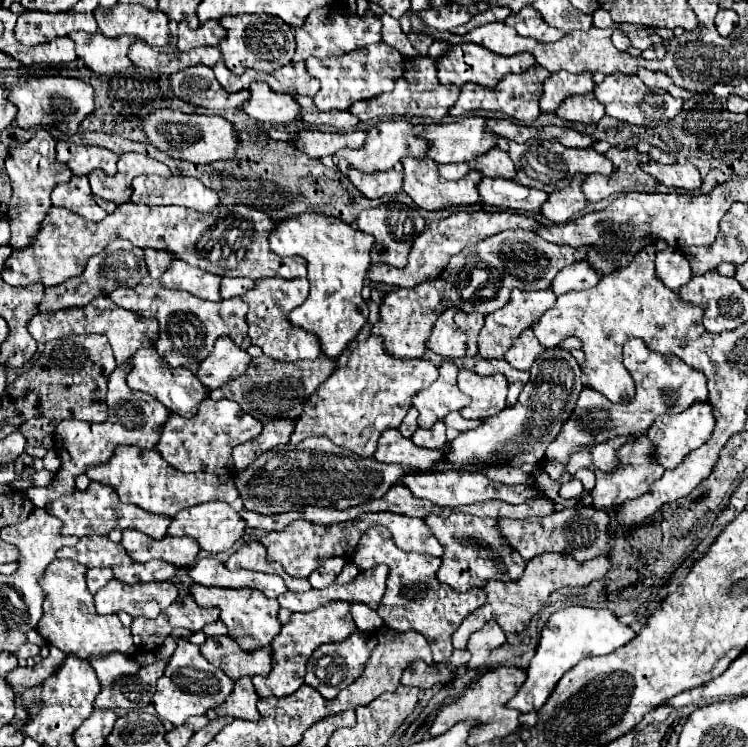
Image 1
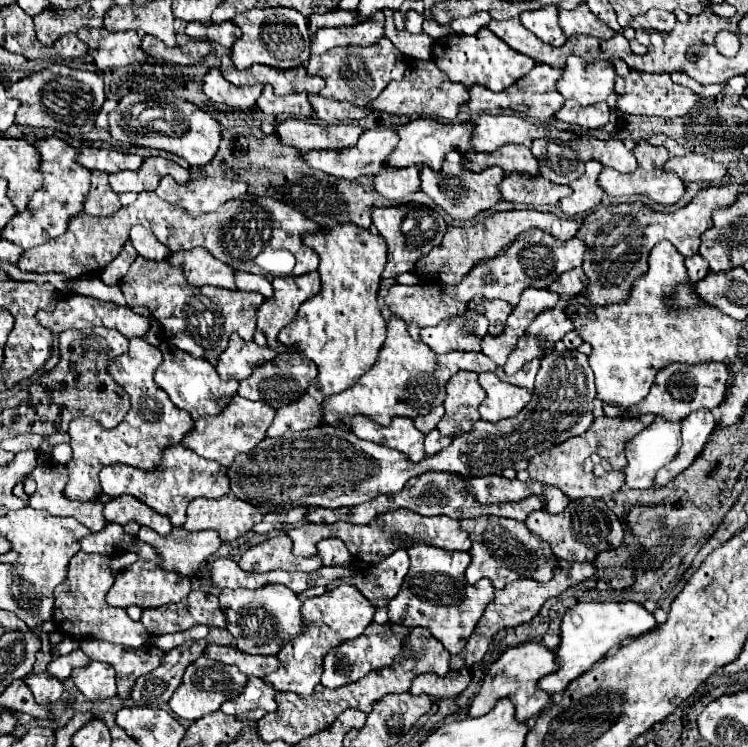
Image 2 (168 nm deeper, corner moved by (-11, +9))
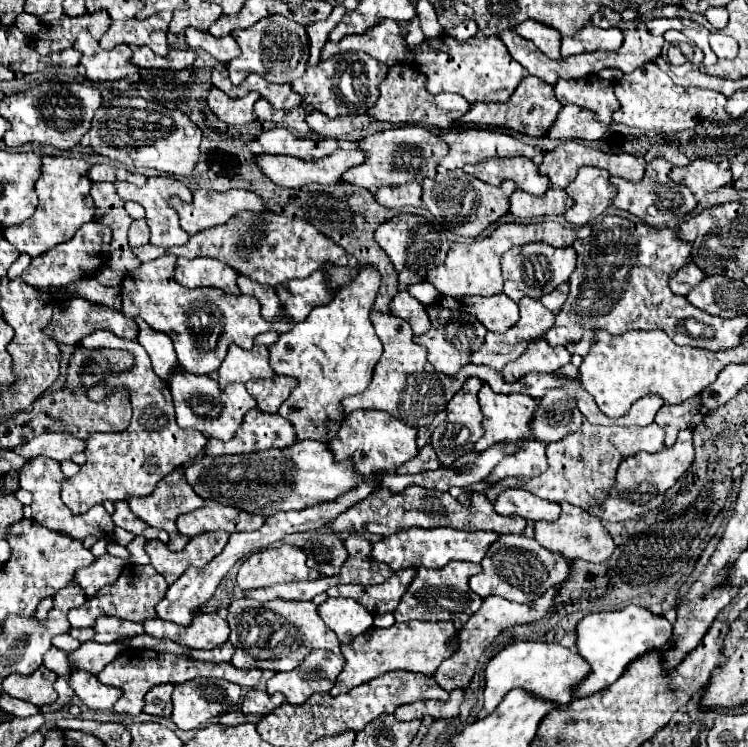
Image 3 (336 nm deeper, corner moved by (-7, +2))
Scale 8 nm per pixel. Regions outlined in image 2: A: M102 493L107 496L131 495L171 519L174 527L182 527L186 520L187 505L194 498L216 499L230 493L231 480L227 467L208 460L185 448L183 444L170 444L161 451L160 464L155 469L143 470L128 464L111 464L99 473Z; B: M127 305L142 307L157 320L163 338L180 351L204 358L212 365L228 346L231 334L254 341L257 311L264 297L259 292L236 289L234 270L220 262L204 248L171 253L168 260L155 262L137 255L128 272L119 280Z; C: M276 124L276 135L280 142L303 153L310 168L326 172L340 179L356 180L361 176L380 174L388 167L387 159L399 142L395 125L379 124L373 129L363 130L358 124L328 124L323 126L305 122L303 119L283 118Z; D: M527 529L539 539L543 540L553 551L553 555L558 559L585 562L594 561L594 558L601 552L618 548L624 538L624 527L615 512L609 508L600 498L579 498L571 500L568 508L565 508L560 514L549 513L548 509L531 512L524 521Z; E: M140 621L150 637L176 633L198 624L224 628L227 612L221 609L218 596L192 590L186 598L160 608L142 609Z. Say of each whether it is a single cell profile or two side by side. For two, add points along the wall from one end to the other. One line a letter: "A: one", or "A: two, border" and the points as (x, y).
A: one
B: two, border (168, 260), (192, 285), (210, 284), (236, 289)
C: two, border (364, 131), (353, 146), (340, 147), (337, 150), (311, 150), (303, 153)
D: one
E: one

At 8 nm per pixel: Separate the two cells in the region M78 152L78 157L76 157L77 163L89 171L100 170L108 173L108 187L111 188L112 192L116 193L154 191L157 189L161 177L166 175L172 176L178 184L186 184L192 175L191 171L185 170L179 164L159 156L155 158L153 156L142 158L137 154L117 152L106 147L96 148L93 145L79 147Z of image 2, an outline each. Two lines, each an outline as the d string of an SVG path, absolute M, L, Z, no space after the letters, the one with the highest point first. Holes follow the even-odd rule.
M86 145L78 148L77 163L89 171L100 170L105 173L118 173L123 170L139 169L143 158L137 154L117 152L108 148Z
M159 156L143 157L139 169L108 173L108 187L116 193L154 191L161 181L161 177L166 175L172 176L178 184L186 184L192 172Z

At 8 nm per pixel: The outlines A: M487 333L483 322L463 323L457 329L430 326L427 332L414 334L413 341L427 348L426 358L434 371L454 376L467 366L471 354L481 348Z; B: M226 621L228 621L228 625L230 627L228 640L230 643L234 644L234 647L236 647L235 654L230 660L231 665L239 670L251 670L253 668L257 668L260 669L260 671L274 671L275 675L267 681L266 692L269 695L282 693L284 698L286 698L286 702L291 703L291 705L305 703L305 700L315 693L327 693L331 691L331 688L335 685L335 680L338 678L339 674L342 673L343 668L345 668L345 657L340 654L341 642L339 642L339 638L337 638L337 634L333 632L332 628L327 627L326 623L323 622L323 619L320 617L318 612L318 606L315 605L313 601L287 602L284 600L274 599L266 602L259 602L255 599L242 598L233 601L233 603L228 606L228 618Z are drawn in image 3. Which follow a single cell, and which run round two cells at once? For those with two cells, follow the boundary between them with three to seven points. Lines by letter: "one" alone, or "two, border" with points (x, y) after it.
A: one
B: two, border (339, 654), (326, 649), (313, 649), (291, 670), (275, 673)

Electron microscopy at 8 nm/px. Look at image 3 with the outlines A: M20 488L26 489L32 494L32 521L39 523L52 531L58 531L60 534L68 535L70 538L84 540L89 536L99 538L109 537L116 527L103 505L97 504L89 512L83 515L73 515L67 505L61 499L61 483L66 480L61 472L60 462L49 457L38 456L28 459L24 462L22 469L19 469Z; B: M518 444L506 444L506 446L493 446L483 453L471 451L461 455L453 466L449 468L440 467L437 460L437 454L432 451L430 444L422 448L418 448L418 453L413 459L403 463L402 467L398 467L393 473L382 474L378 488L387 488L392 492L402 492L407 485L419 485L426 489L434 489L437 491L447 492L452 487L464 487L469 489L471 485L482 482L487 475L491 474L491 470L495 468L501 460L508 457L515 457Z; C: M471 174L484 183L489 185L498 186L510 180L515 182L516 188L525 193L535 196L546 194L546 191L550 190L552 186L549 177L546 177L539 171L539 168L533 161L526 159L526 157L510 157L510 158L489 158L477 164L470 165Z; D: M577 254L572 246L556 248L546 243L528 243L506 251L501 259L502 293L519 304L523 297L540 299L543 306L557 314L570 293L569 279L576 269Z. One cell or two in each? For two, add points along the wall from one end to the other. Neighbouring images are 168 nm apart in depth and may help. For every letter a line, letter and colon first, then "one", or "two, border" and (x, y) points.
A: one
B: two, border (439, 467), (425, 470), (422, 473), (400, 474), (393, 472)
C: one
D: two, border (567, 282), (562, 282), (540, 299)

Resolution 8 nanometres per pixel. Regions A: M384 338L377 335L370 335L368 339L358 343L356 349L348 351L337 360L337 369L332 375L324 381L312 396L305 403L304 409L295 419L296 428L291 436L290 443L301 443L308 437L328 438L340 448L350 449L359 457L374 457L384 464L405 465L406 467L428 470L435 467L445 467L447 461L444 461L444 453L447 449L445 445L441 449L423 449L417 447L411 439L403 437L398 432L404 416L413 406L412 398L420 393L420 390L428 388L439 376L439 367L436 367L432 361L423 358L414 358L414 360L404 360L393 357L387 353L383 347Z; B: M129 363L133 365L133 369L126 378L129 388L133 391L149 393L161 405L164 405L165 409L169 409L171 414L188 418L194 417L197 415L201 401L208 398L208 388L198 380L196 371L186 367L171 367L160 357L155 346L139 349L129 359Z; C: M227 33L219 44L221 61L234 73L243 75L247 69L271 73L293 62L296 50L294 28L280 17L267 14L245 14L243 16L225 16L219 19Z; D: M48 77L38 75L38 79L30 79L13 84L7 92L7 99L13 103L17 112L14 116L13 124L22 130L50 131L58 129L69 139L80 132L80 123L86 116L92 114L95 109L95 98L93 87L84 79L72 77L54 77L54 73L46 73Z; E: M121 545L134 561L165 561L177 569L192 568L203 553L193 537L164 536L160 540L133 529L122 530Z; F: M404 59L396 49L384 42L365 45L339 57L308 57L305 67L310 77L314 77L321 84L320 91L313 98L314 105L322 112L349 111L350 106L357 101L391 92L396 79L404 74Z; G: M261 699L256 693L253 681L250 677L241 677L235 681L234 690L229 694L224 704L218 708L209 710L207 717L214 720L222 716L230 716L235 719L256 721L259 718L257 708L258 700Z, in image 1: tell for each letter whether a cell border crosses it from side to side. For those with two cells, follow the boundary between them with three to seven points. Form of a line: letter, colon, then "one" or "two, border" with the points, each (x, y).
A: two, border (396, 428), (388, 428), (378, 438), (373, 456)
B: one
C: one
D: one
E: one
F: one
G: one

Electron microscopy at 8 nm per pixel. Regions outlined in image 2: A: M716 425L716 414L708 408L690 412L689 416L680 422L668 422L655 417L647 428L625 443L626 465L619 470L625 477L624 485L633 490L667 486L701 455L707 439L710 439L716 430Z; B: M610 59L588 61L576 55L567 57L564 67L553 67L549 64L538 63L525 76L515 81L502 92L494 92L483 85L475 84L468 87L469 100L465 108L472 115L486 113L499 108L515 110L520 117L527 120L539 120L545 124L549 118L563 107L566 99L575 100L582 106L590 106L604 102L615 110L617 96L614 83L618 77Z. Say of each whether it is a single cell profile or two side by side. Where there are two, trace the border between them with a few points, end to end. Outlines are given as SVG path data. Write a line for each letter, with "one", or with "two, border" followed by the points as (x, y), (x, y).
A: two, border (680, 422), (679, 447), (675, 457), (655, 474), (654, 486)
B: two, border (563, 68), (555, 83), (555, 88), (565, 99)

